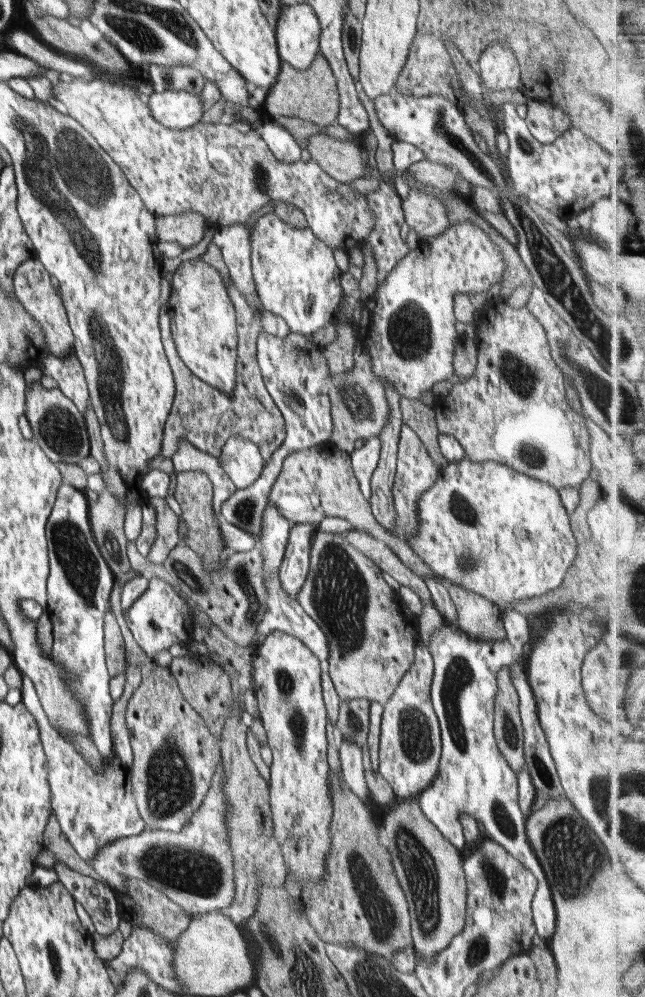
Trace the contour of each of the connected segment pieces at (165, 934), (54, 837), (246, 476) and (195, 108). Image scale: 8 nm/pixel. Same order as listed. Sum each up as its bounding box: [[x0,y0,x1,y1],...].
[[112,879,196,942],[43,811,102,882],[219,436,265,489],[145,91,207,131]]

